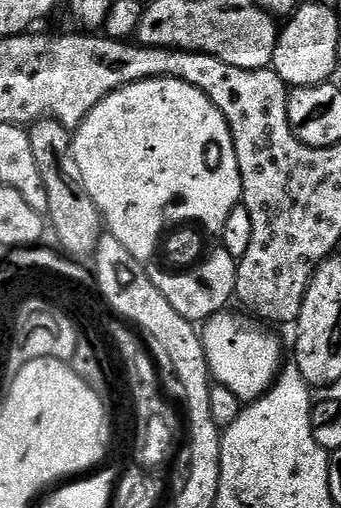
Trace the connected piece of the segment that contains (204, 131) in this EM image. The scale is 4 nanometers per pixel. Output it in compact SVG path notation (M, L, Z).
M158 76L155 80L141 80L135 84L129 84L118 88L112 94L108 94L88 114L88 118L73 133L74 155L73 159L82 175L81 182L86 187L87 194L92 202L102 213L102 219L108 232L116 238L128 250L132 257L145 261L150 256L151 248L154 248L155 237L158 237L159 229L167 224L167 221L181 220L182 217L198 217L206 220L209 225L206 230L210 234L221 233L229 215L242 199L242 179L240 178L240 166L236 162L236 146L230 133L228 122L224 114L203 92L196 86L189 84L187 80L177 80L171 76Z

